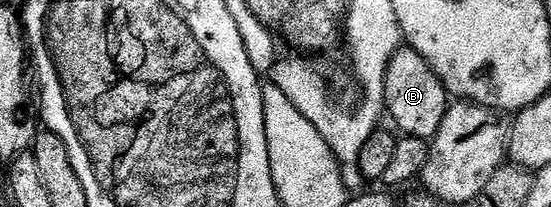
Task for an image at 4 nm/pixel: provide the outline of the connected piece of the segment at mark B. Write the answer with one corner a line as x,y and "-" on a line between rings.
401,48
389,60
387,69
387,83
383,93
386,113
391,113
391,118
403,129
402,133
409,138
434,139
435,133
441,128
441,120
445,120
445,112
449,105
449,95
443,82
435,73
433,68
423,57
410,48

